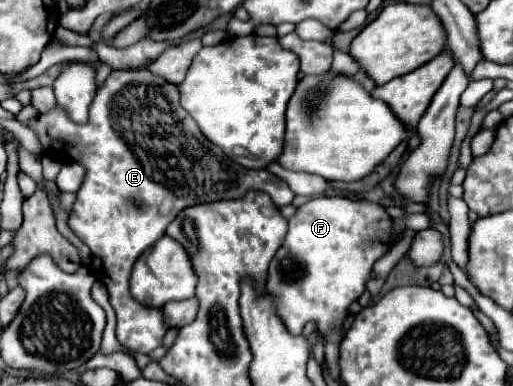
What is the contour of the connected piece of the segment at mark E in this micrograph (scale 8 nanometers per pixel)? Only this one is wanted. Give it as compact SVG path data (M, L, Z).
M148 68L112 70L104 84L98 88L90 104L88 122L84 126L68 122L68 114L64 114L60 106L54 106L52 110L28 120L28 128L38 136L42 148L56 150L56 142L60 142L66 150L66 158L72 158L64 162L80 162L86 168L84 182L76 192L76 202L72 206L68 226L92 250L92 272L108 288L110 304L118 318L118 342L142 354L148 354L150 350L160 346L162 336L166 334L164 316L162 310L144 308L142 304L132 300L128 280L136 258L164 236L166 226L176 218L176 214L200 202L236 200L242 198L248 190L266 192L276 206L286 206L296 196L282 178L270 174L268 170L248 170L232 162L226 154L222 154L220 148L216 148L216 144L208 142L206 152L206 138L200 134L200 128L196 126L192 116L180 106L178 86L172 86L172 82L164 82L164 78L152 74Z

